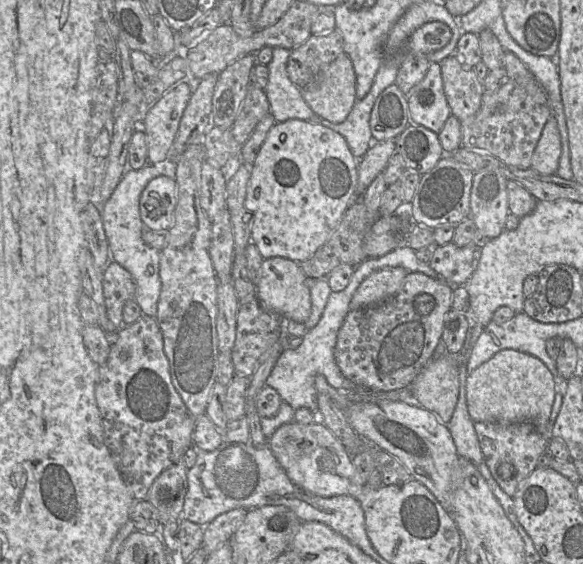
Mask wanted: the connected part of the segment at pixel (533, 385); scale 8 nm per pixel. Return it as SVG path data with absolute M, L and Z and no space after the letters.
M512 349L501 350L467 376L465 389L468 413L473 422L529 422L545 438L552 438L550 414L556 393L555 380L537 357Z

